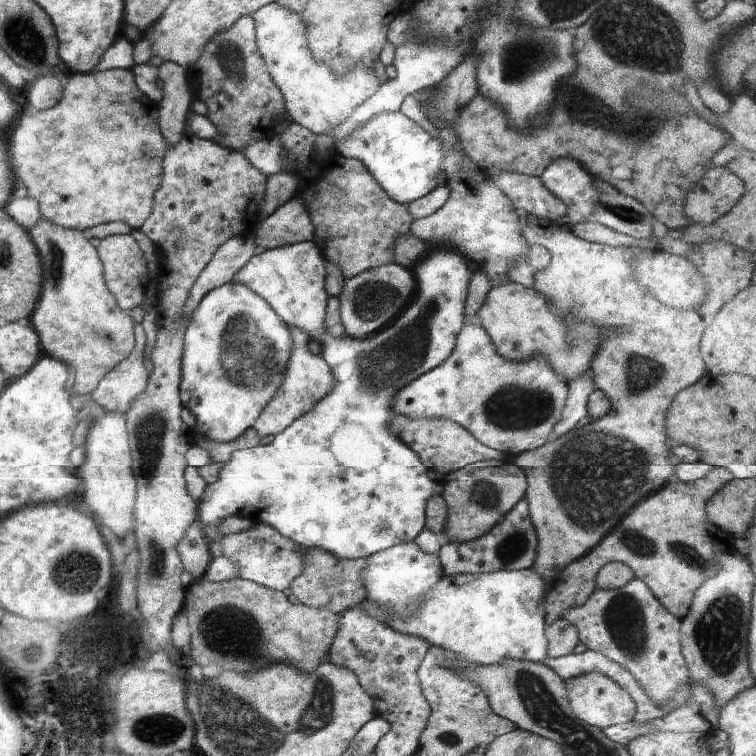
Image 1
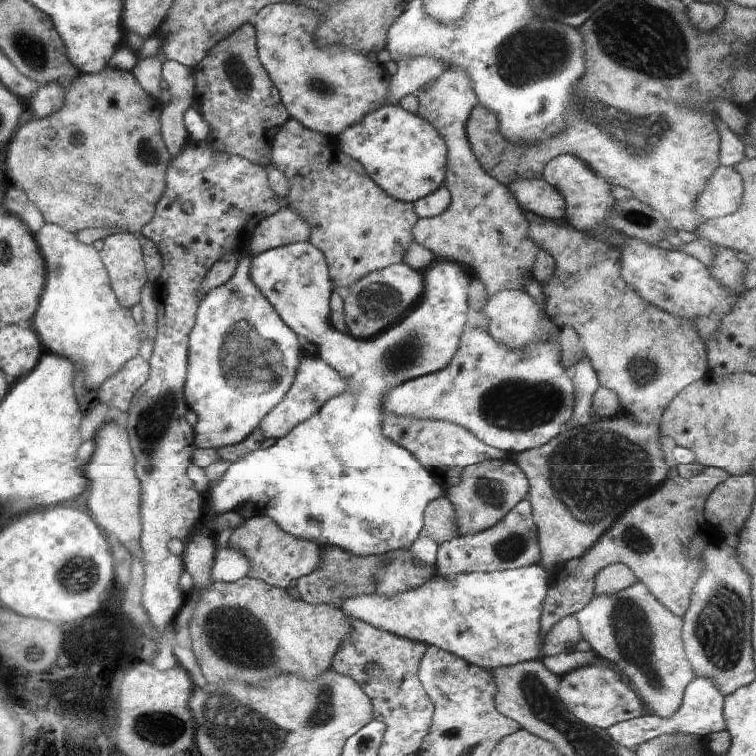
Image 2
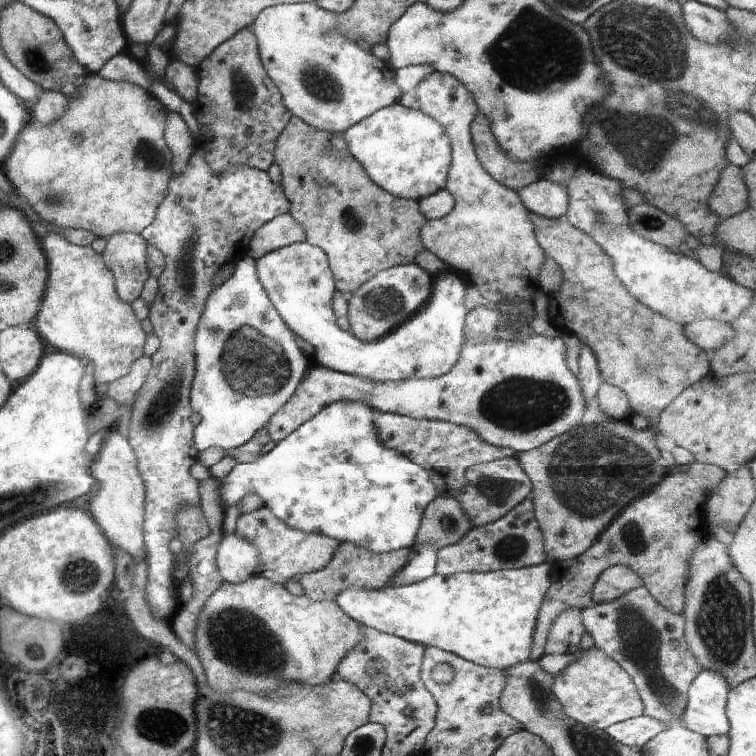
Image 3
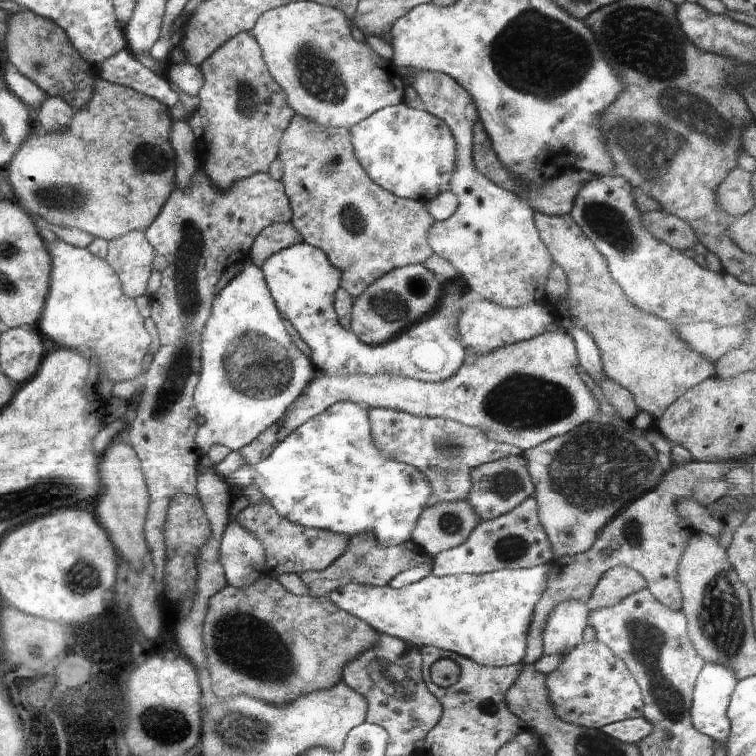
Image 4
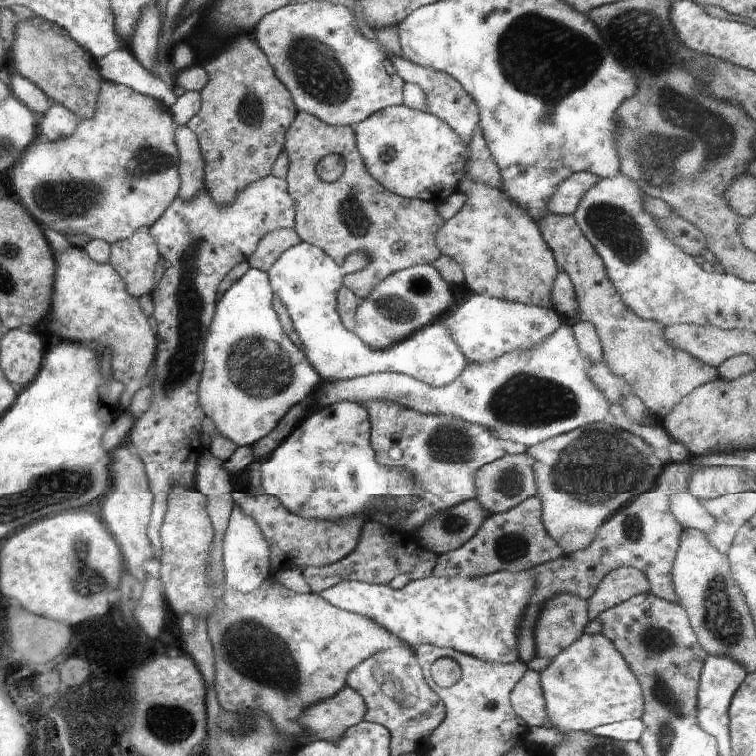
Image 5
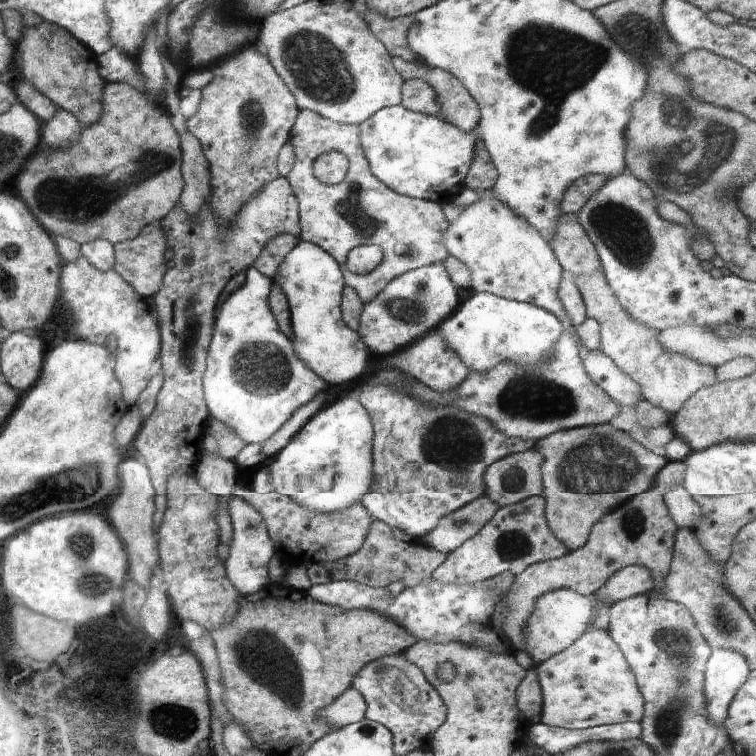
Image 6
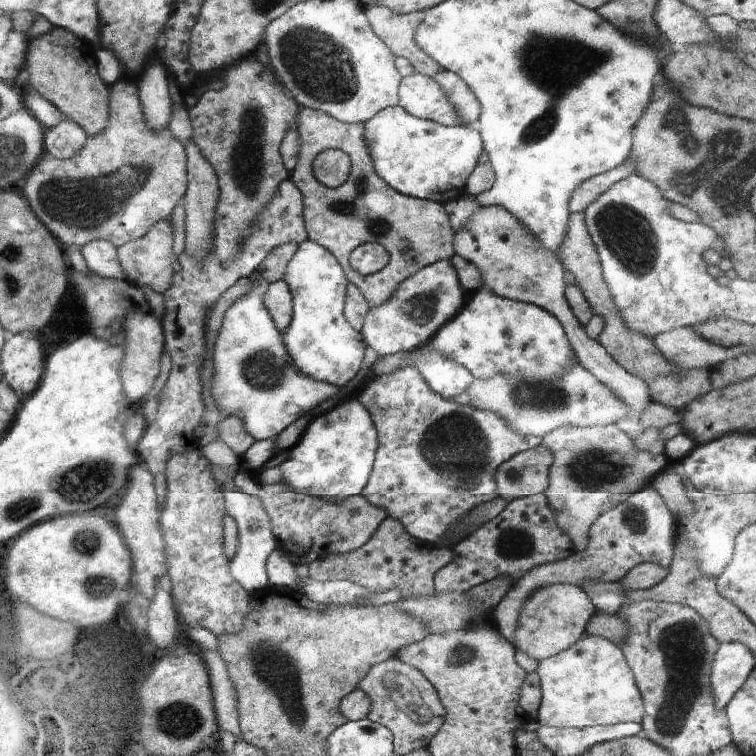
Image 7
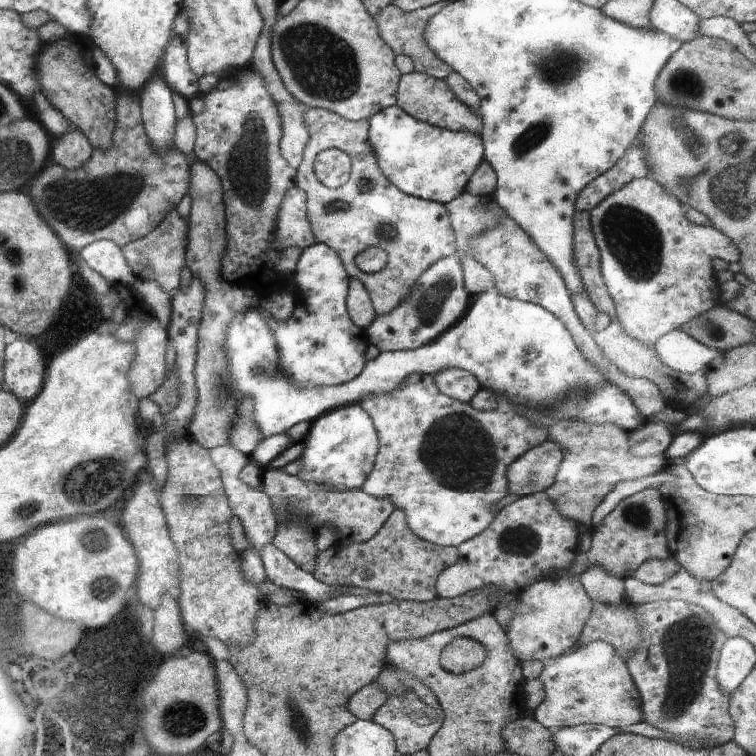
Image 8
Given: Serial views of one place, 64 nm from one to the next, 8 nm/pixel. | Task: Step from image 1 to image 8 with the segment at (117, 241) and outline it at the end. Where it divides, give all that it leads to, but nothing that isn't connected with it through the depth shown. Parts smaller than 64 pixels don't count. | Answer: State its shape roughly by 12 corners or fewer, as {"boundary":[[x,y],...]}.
{"boundary":[[174,206],[121,246],[132,274],[178,294],[188,222]]}

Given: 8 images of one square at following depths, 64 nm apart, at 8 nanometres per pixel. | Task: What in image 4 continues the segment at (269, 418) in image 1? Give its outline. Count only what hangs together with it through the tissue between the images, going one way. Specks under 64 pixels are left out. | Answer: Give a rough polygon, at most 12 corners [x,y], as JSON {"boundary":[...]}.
{"boundary":[[560,328],[439,383],[317,370],[284,440],[350,403],[480,428],[528,450],[598,413]]}

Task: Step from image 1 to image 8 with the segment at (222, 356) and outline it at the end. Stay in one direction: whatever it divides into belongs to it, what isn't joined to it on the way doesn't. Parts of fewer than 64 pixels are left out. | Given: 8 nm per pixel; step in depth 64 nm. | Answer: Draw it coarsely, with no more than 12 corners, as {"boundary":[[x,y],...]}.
{"boundary":[[487,290],[438,339],[300,387],[259,308],[227,385],[262,437],[457,367],[533,409],[606,383],[560,320]]}

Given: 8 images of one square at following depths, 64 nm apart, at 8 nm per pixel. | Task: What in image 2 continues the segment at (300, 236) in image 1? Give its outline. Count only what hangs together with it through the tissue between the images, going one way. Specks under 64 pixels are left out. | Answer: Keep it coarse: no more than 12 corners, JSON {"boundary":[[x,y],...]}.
{"boundary":[[285,203],[254,229],[250,255],[306,242],[308,222]]}

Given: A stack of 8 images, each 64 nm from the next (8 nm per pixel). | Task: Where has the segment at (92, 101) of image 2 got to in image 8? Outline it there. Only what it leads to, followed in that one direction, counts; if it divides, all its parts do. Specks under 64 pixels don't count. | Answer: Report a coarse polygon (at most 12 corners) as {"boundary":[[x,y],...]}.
{"boundary":[[115,89],[110,150],[28,191],[71,254],[150,234],[188,192],[139,97]]}

